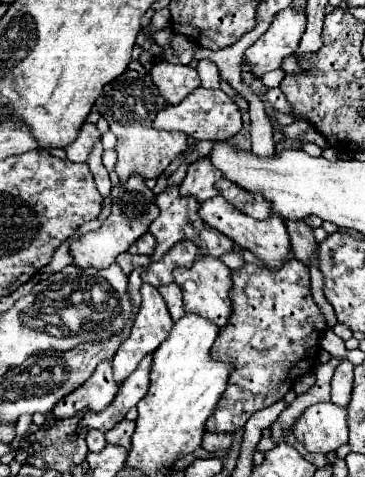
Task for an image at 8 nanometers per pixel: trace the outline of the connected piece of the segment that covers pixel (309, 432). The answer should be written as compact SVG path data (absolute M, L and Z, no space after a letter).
M321 401L303 411L293 435L313 453L331 453L349 441L347 407Z

